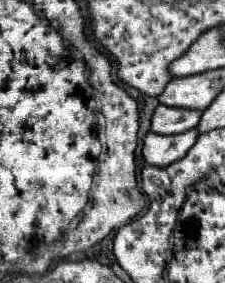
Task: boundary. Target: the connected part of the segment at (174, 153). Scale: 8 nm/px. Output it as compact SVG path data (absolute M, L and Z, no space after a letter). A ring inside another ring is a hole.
M187 130L183 134L173 134L173 136L161 136L155 132L149 132L143 140L143 158L151 166L169 166L177 160L181 160L191 146L197 142L199 130Z

